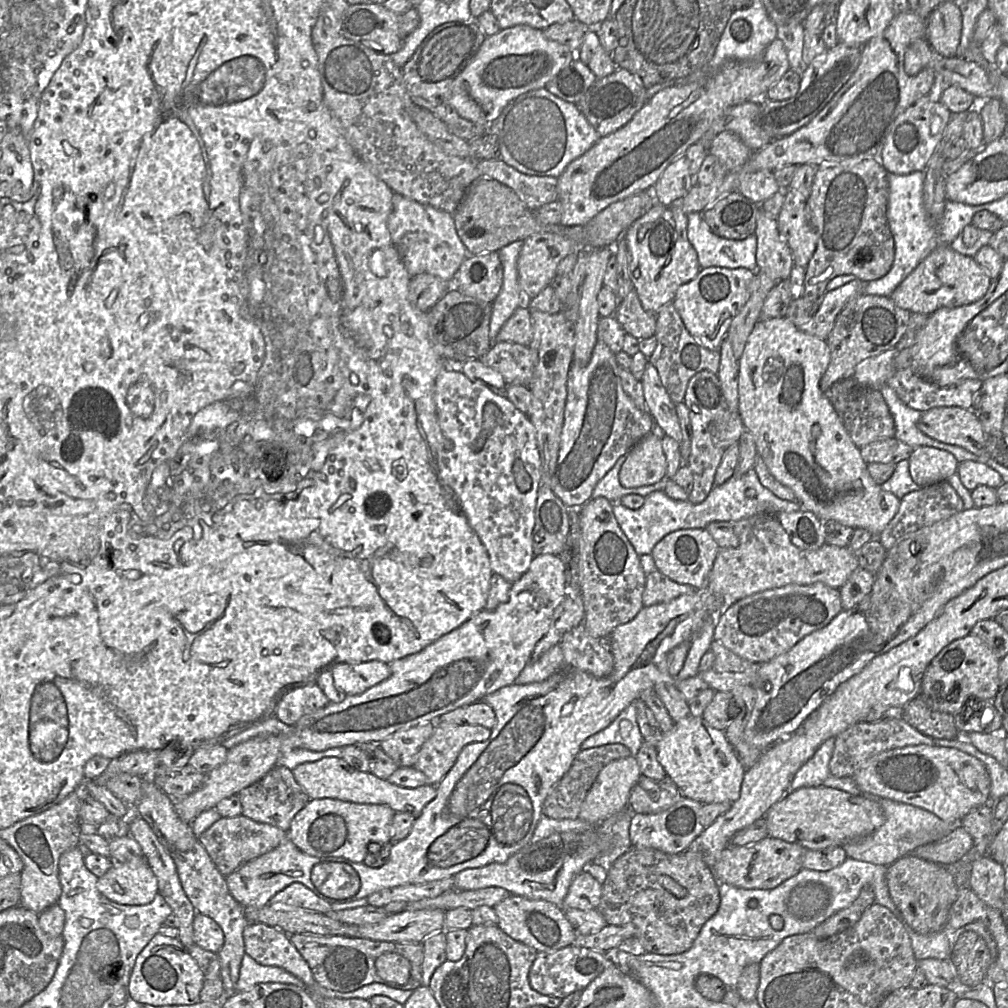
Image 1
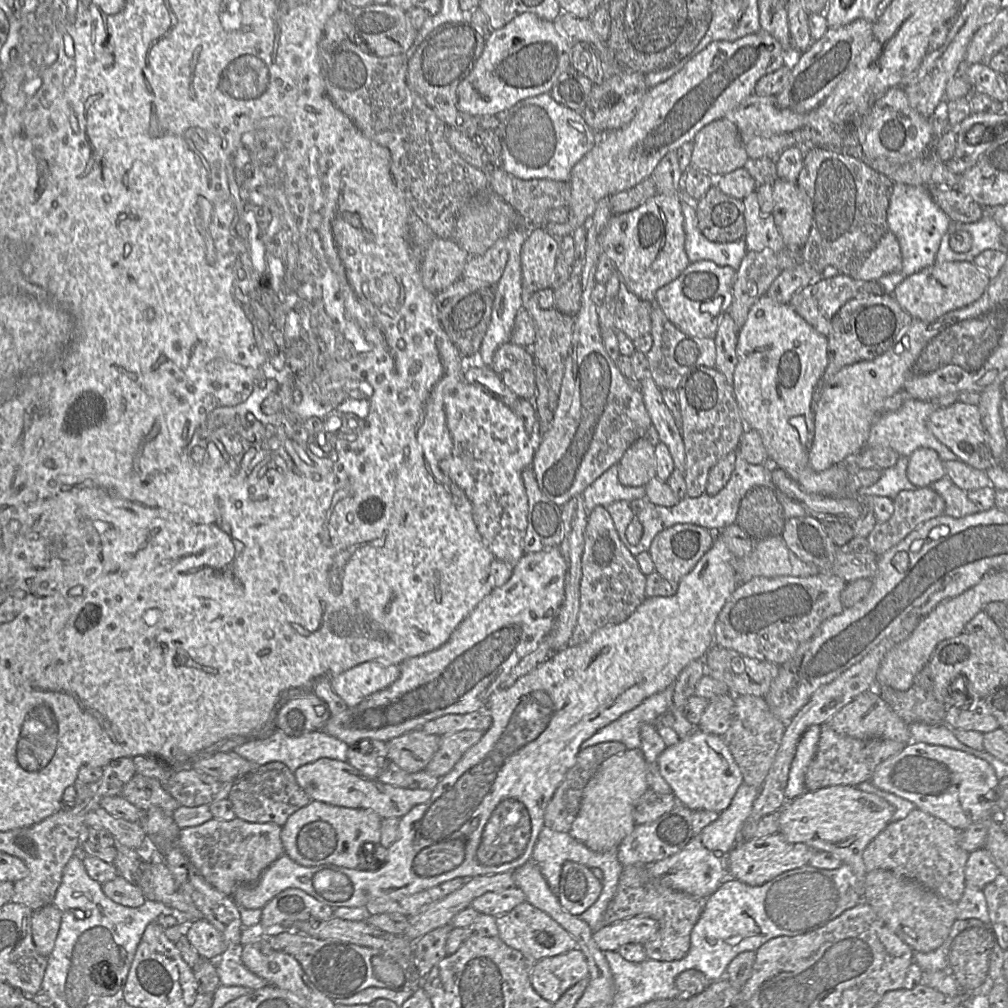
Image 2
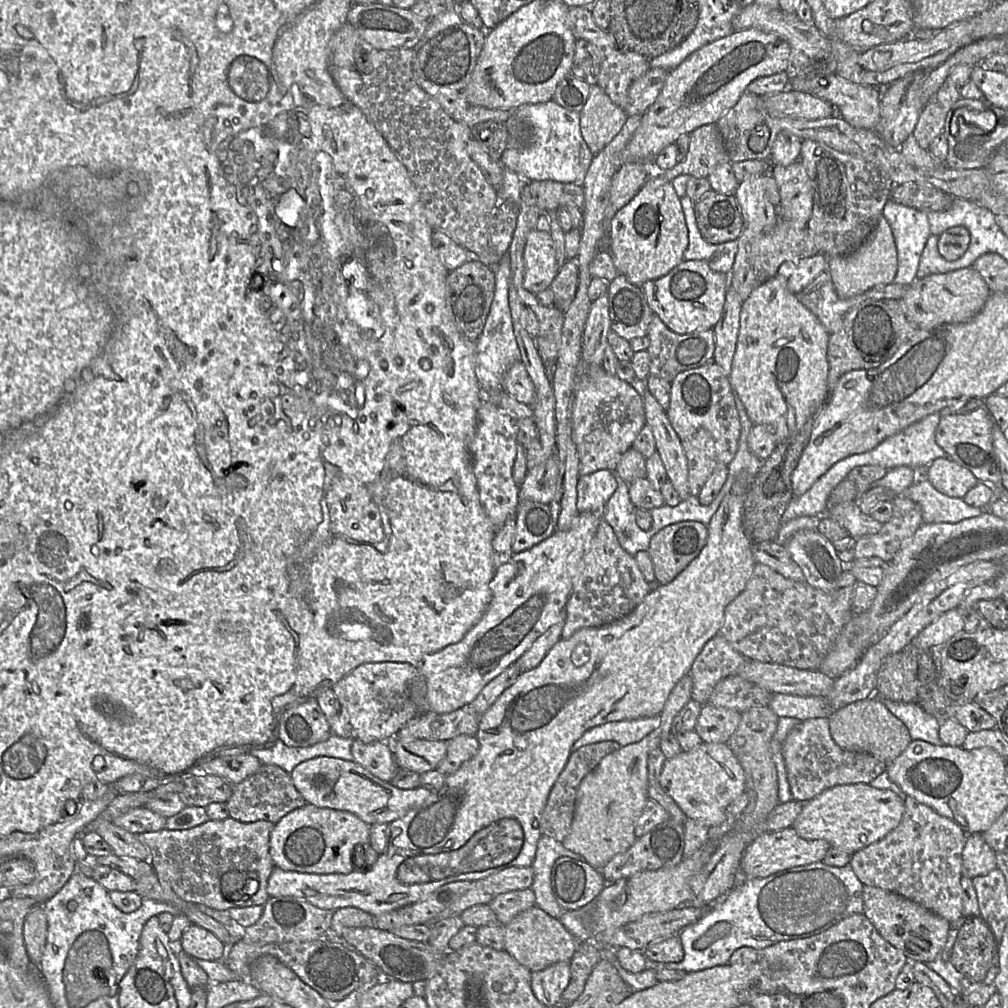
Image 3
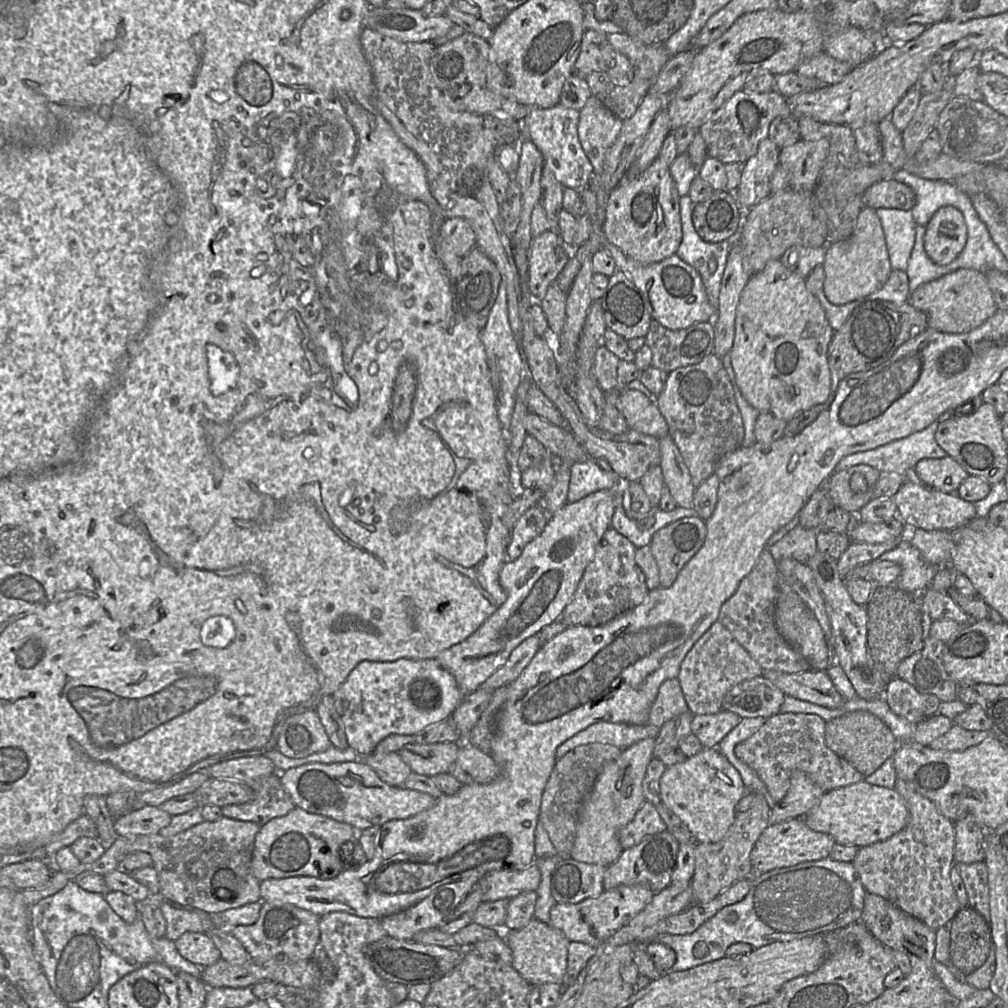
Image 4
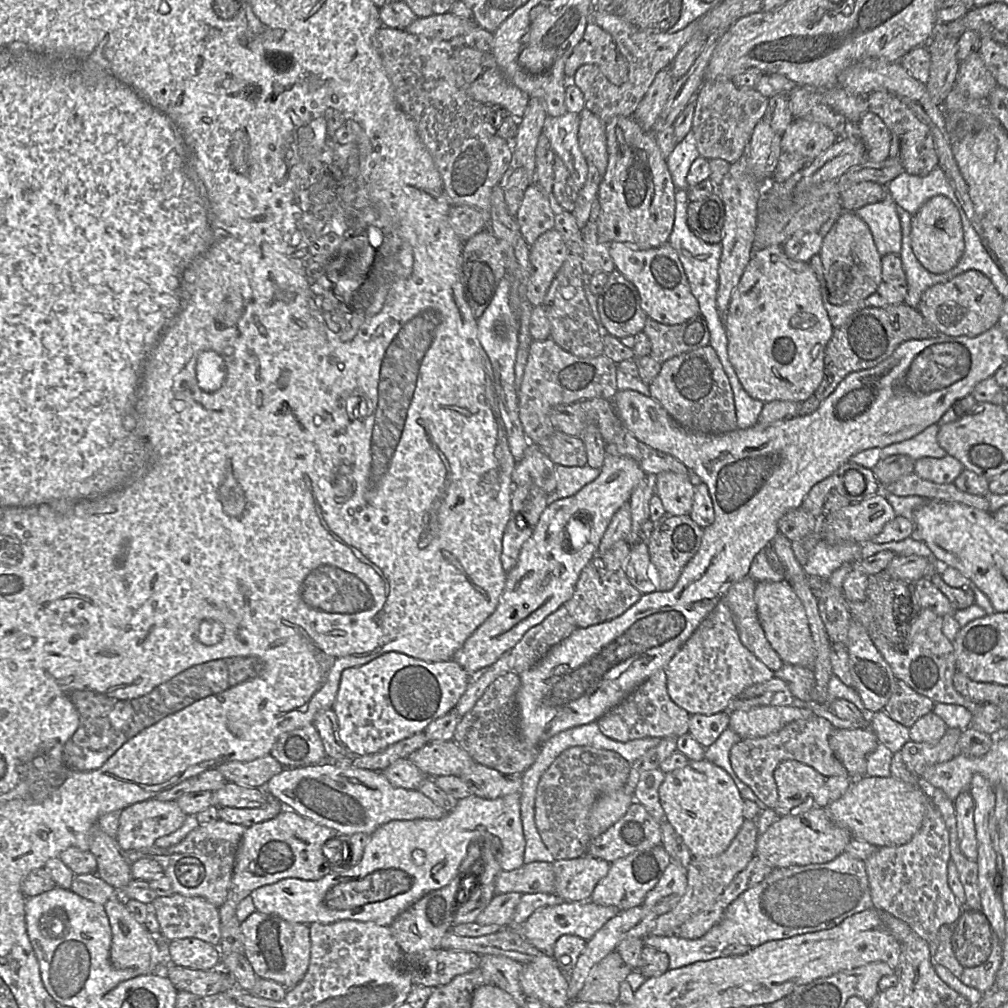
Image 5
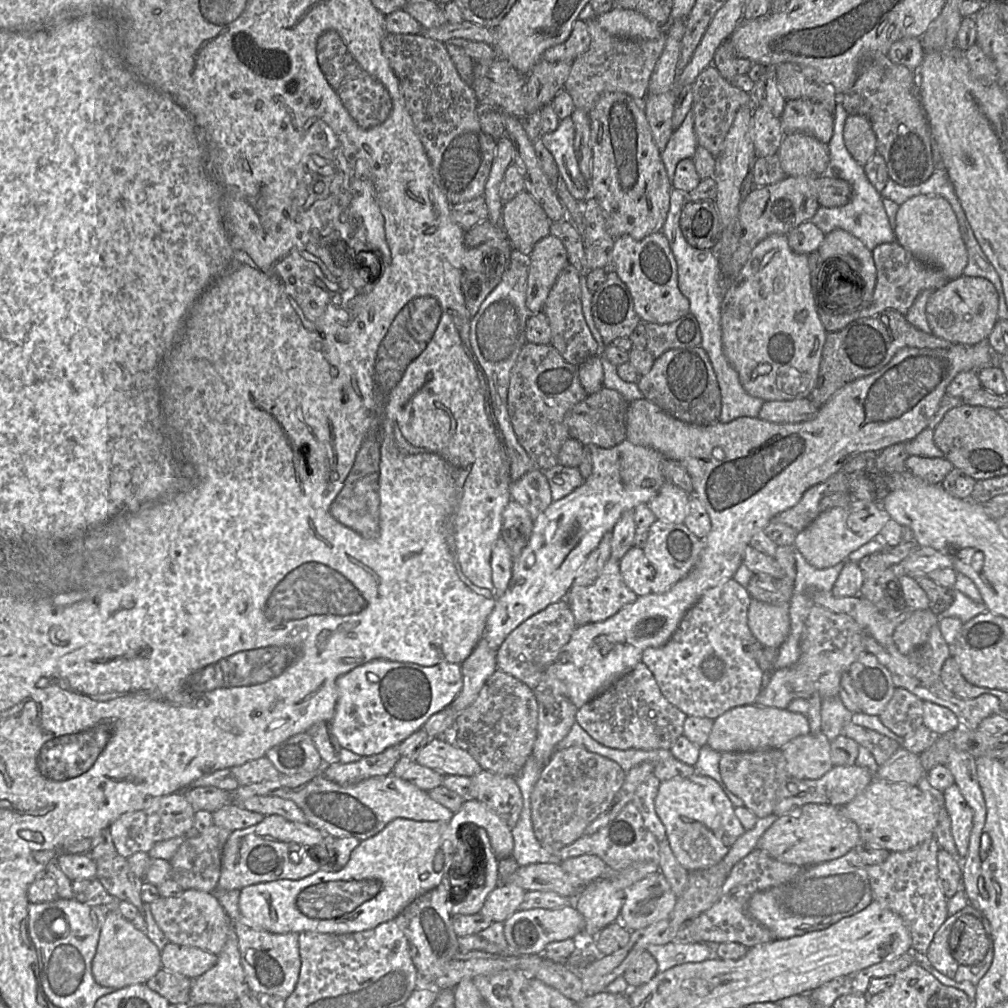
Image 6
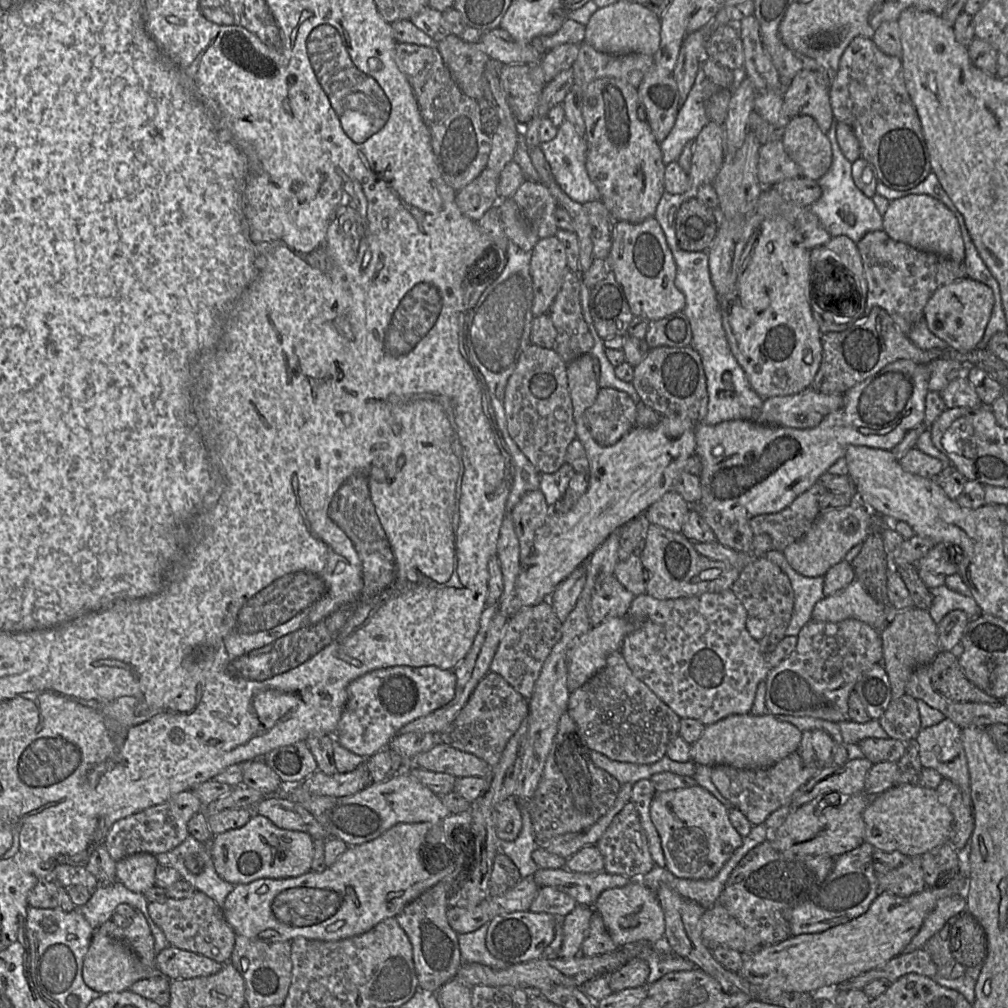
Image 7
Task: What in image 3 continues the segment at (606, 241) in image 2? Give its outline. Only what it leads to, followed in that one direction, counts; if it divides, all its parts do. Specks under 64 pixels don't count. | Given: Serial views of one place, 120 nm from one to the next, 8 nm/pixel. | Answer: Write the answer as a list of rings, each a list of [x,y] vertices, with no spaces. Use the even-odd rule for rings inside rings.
[[[648,178],[638,193],[615,214],[610,223],[607,250],[618,274],[623,275],[628,282],[637,287],[665,276],[685,261],[683,256],[687,246],[688,233],[680,198],[666,179]]]

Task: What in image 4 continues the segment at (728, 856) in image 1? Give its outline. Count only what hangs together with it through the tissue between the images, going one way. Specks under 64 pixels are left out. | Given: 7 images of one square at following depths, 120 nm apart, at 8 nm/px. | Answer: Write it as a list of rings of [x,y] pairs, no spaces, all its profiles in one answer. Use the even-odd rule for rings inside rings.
[[[803,818],[770,824],[763,831],[751,851],[750,859],[753,872],[754,874],[763,874],[773,869],[829,858],[835,844],[835,840],[830,835],[811,830]]]

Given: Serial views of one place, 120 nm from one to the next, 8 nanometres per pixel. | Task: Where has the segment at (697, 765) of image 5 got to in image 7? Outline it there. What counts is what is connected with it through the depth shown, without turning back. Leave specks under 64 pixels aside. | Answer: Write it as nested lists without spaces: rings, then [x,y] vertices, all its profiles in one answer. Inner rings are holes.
[[[699,785],[656,792],[650,806],[650,816],[661,839],[666,869],[684,879],[715,877],[743,843],[743,837],[731,824],[728,814],[729,808]]]

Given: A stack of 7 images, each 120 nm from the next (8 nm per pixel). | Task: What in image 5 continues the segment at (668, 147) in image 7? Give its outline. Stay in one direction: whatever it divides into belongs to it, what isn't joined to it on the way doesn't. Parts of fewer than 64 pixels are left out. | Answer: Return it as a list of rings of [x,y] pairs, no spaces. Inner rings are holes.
[[[693,130],[677,142],[671,154],[666,158],[668,170],[676,189],[688,189],[687,174],[693,161],[699,156]]]

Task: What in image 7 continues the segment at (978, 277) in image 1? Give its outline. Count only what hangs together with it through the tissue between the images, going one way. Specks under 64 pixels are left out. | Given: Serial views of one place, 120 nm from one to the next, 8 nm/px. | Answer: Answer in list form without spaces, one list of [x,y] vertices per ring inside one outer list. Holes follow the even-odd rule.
[[[966,276],[938,288],[928,299],[923,318],[929,331],[949,348],[967,352],[978,347],[991,317],[994,301],[990,287]]]

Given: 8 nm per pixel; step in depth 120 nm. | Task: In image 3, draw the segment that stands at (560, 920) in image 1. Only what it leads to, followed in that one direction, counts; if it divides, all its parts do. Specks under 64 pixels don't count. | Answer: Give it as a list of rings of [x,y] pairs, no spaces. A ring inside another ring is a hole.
[[[534,905],[517,914],[503,926],[505,948],[531,972],[543,970],[557,962],[570,961],[579,944],[559,918],[554,918]]]

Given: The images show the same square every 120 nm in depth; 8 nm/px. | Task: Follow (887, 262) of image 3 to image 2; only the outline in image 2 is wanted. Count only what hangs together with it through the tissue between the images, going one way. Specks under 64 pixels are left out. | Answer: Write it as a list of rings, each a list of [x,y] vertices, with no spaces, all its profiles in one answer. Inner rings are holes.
[[[889,230],[880,240],[869,257],[857,269],[853,278],[877,281],[884,275],[899,272],[902,268],[902,254],[898,239]]]

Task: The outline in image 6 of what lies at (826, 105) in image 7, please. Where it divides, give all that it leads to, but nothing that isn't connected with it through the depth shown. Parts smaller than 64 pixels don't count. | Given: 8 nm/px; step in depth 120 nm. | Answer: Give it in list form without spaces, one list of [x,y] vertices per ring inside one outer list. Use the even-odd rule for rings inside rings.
[[[809,99],[787,100],[780,120],[785,134],[807,133],[827,145],[833,135],[833,113]]]

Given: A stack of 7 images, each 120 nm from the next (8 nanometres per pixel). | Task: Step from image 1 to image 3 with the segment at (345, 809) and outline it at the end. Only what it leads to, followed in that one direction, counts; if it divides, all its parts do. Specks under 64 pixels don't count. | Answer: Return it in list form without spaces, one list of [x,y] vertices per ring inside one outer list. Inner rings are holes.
[[[306,803],[284,817],[270,833],[269,852],[275,867],[314,874],[349,874],[354,871],[352,852],[356,845],[370,842],[370,825],[356,815]]]

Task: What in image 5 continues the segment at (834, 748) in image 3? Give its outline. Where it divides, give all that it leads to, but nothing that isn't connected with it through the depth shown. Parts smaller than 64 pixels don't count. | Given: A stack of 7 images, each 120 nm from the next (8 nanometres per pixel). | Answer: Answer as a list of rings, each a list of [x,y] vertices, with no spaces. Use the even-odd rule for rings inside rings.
[[[813,715],[808,719],[790,722],[767,736],[741,739],[730,749],[731,766],[737,777],[751,788],[764,806],[774,809],[778,801],[774,771],[783,761],[798,761],[826,777],[850,775],[830,748],[829,736],[833,729],[826,719]]]

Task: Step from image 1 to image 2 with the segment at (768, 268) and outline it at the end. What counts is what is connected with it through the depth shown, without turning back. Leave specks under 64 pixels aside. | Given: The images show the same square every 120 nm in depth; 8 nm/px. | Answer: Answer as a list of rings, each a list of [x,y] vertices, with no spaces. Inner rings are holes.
[[[756,191],[746,196],[742,202],[746,225],[743,240],[746,243],[747,250],[782,250],[785,244],[774,223],[773,216],[761,211]]]

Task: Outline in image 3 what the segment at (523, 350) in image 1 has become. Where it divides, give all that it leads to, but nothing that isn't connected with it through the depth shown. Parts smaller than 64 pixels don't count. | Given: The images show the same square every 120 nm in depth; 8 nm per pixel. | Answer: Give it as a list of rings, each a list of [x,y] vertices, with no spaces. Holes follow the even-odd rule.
[[[521,361],[514,363],[505,373],[502,380],[502,391],[520,403],[527,406],[534,405],[536,390]]]

